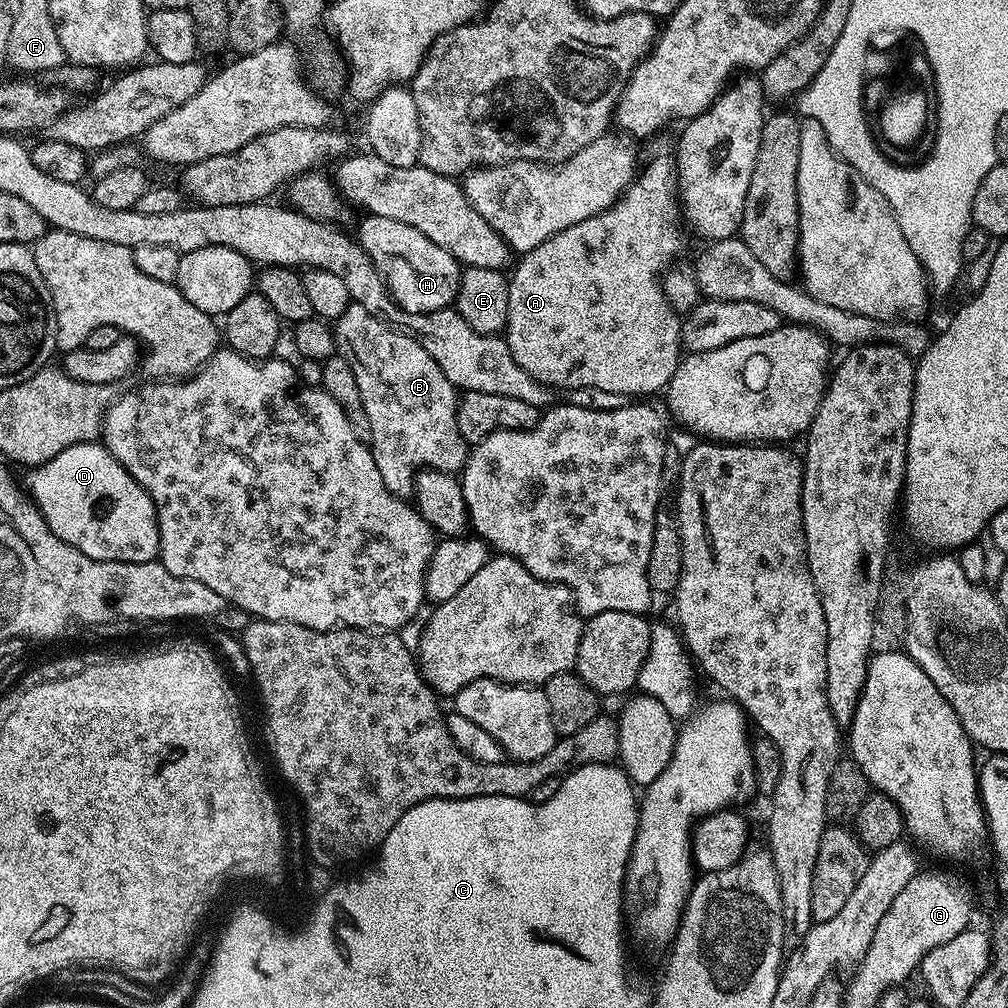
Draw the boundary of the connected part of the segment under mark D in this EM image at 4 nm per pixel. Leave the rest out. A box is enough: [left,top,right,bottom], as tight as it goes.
[26,443,160,562]

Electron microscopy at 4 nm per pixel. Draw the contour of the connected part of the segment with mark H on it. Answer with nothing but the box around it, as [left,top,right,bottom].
[358,216,462,312]

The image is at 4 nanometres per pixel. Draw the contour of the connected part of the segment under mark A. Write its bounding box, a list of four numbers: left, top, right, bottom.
[506,155,685,398]

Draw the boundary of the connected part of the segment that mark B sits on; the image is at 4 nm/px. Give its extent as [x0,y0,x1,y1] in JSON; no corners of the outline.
[334,302,469,498]

